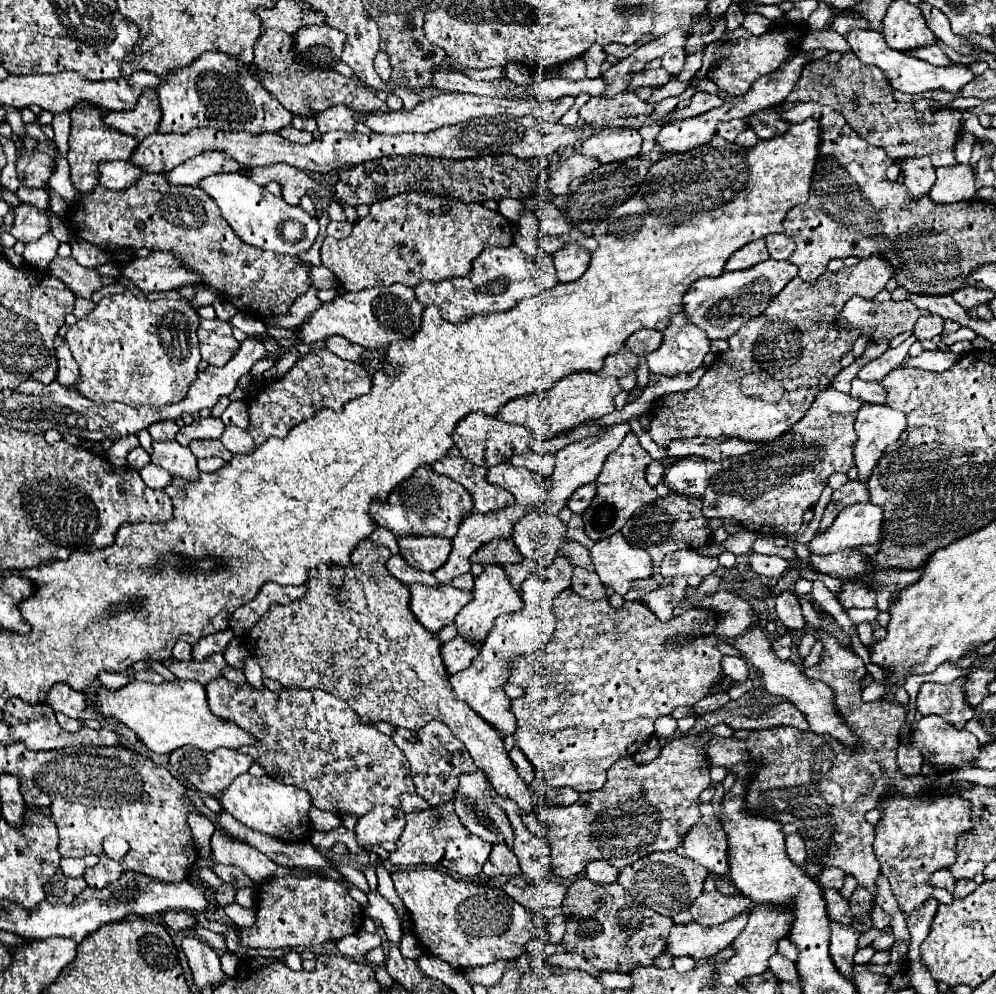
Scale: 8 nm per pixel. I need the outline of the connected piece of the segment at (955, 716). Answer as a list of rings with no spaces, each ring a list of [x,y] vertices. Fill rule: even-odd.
[[[958,678],[952,684],[922,684],[916,698],[918,712],[922,716],[942,716],[948,724],[964,728],[964,724],[974,716],[974,710],[964,704],[962,684],[964,678]]]

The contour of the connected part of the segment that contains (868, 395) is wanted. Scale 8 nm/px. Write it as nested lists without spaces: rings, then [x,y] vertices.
[[[860,378],[852,380],[850,394],[860,402],[870,402],[870,404],[884,404],[884,398],[886,398],[886,390],[882,382],[864,382]]]

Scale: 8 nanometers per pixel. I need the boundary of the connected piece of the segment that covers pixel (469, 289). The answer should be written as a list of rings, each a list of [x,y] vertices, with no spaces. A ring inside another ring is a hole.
[[[490,246],[474,262],[468,276],[450,278],[442,282],[420,282],[414,286],[416,300],[422,306],[438,306],[442,318],[462,322],[472,314],[488,314],[494,310],[510,310],[518,300],[542,292],[538,270],[534,262],[518,246]]]

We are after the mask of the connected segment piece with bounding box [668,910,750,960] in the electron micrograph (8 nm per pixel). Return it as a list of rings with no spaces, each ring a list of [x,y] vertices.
[[[744,910],[740,918],[732,918],[728,922],[722,922],[720,926],[700,926],[700,924],[674,924],[668,936],[668,952],[672,956],[692,956],[696,960],[700,958],[710,958],[714,952],[724,950],[732,938],[740,934],[746,926],[750,910]]]

